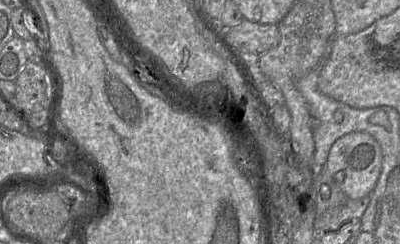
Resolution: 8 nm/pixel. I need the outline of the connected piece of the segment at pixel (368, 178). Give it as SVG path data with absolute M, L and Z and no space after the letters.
M352 132L342 136L332 145L325 163L333 181L351 199L361 199L371 194L382 168L379 143L368 133Z

